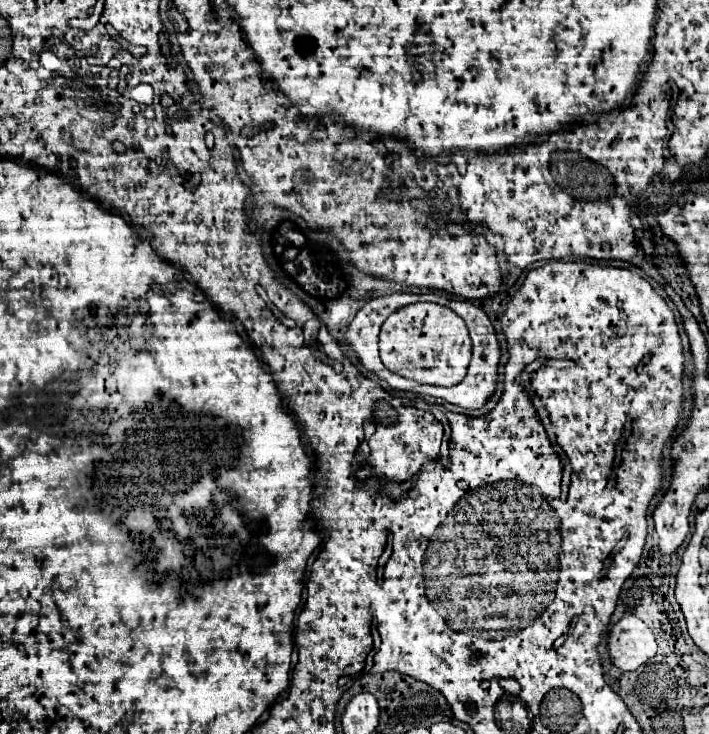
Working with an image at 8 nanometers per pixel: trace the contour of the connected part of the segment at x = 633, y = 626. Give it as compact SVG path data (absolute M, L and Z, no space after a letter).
M637 617L619 619L607 637L609 659L621 671L633 671L657 653L653 631Z

